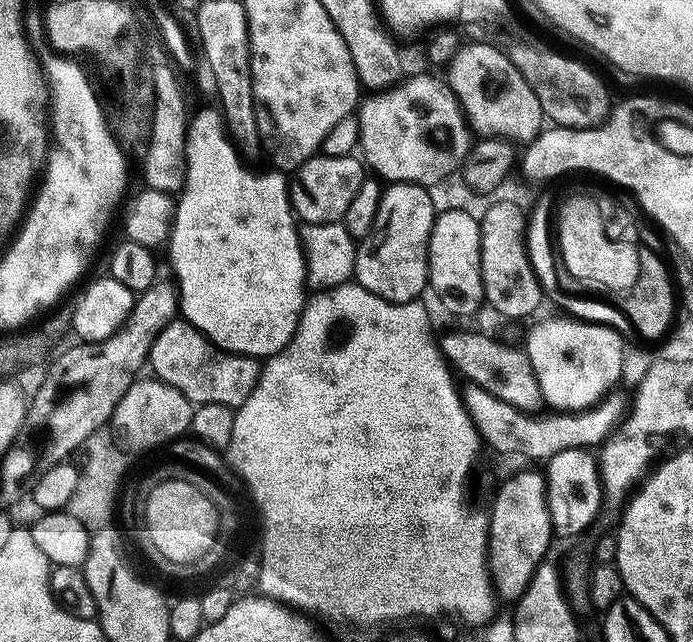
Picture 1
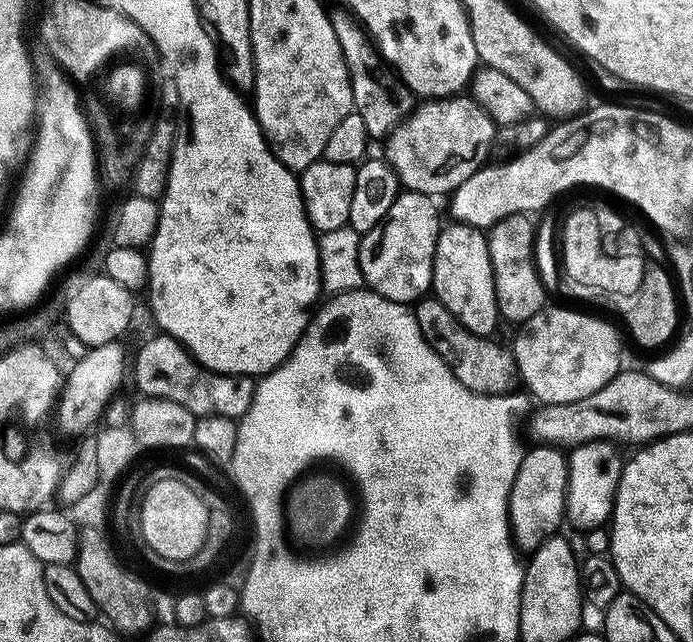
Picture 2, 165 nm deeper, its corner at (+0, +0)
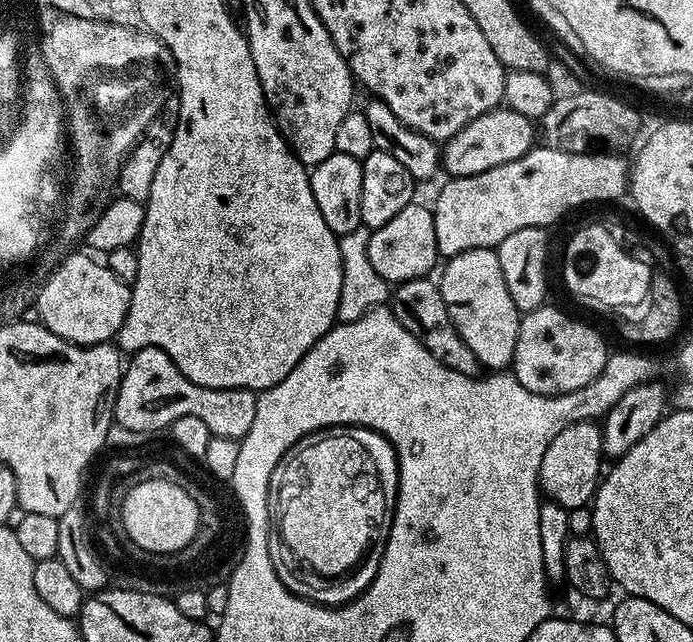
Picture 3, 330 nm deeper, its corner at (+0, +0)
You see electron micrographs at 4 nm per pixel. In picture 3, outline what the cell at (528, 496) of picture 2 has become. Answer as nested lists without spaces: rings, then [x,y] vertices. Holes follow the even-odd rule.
[[[591,420],[574,422],[566,426],[566,430],[550,442],[550,446],[546,446],[546,454],[542,454],[538,488],[547,499],[569,510],[591,505],[602,479],[600,460],[604,447],[600,430],[601,425]]]

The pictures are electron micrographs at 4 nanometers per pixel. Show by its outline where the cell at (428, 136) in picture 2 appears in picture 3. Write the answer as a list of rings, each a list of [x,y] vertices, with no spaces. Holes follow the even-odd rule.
[[[501,106],[474,118],[458,135],[451,136],[442,148],[442,168],[449,177],[482,174],[494,166],[514,162],[534,147],[538,132],[533,121],[527,120],[513,108]]]

